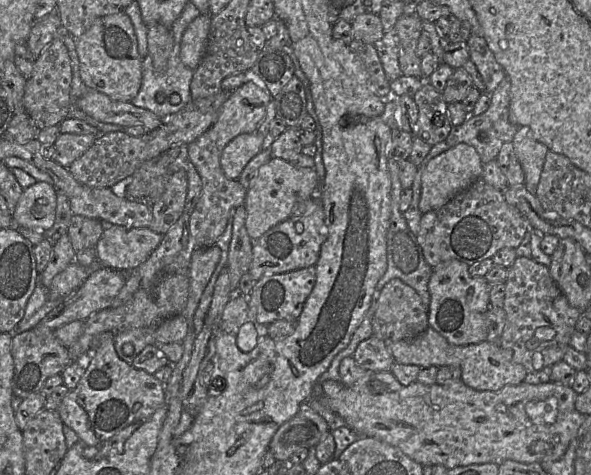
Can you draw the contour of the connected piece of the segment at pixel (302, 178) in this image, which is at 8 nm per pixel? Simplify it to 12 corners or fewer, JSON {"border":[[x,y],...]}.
{"border":[[271,158],[247,189],[245,226],[257,240],[313,198],[319,176]]}

